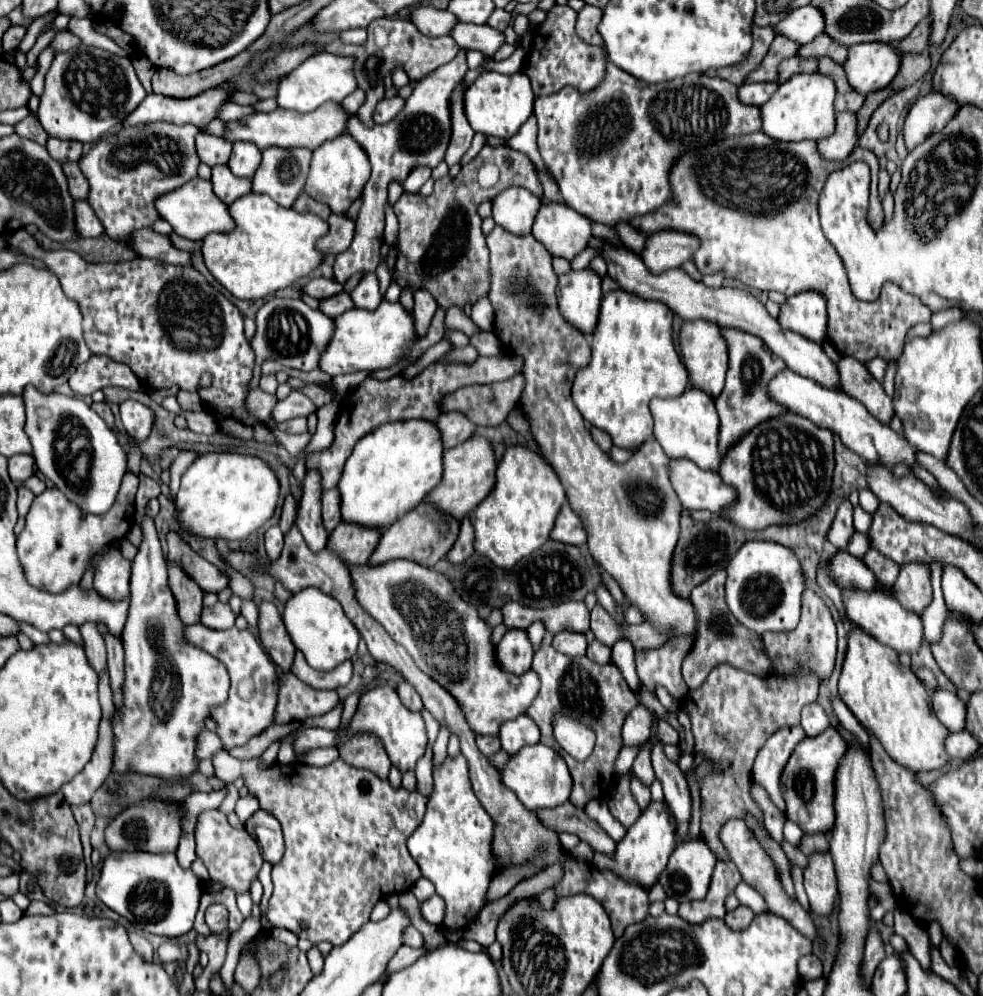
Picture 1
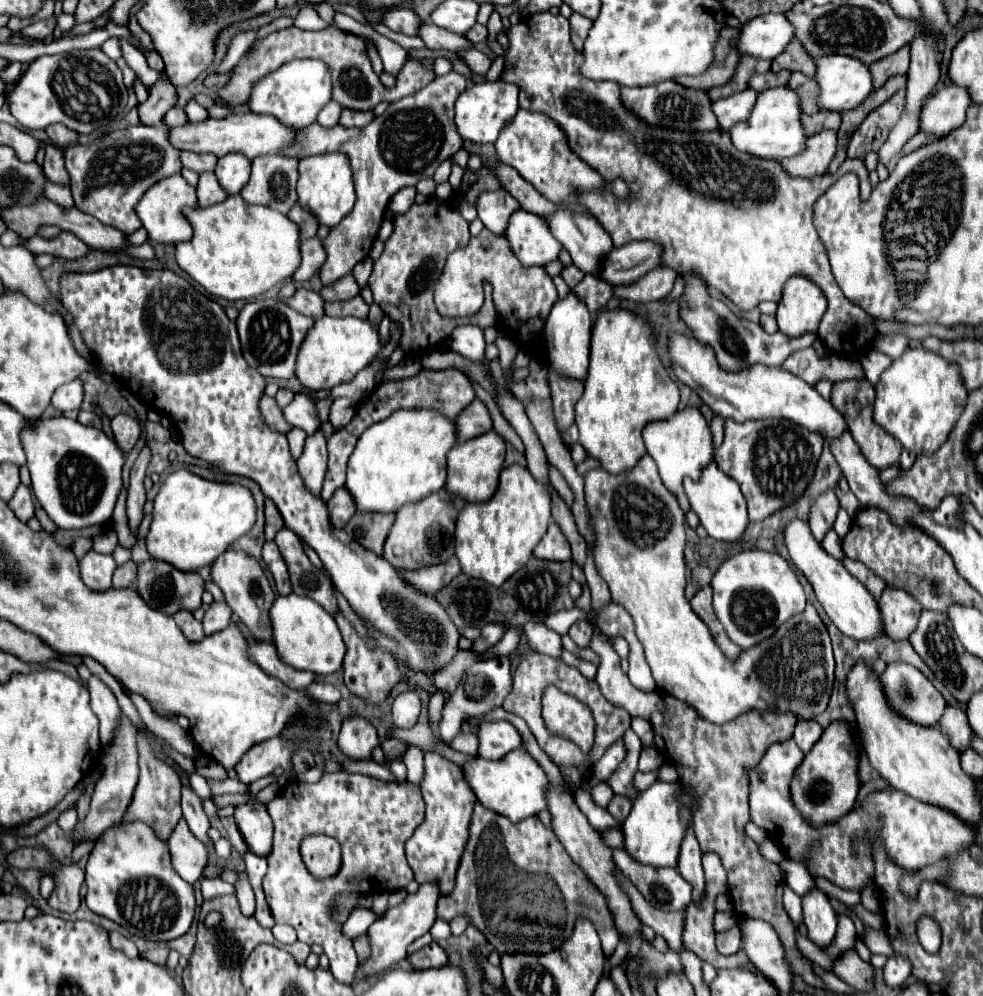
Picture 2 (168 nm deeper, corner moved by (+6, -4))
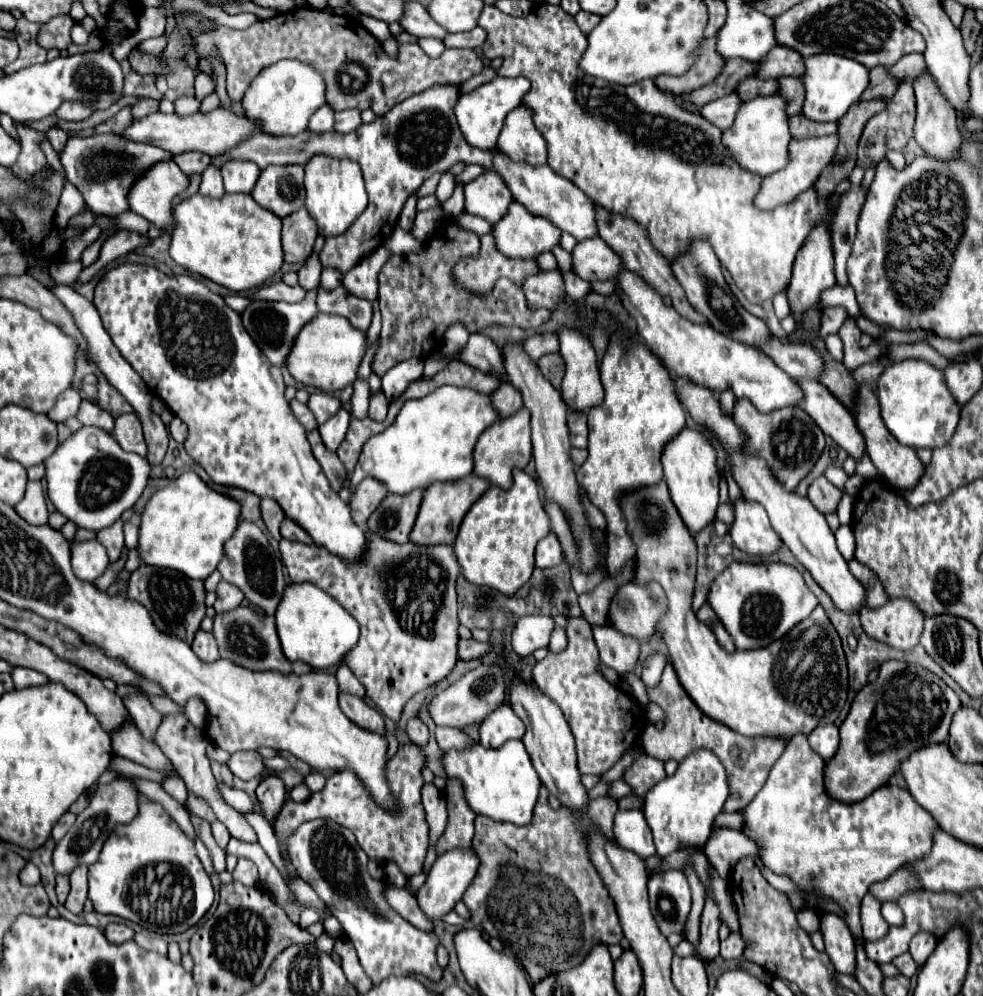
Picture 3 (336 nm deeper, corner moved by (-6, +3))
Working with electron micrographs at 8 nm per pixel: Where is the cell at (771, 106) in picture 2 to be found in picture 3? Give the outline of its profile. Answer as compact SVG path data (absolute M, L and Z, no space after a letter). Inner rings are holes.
M778 93L770 97L756 97L740 107L734 125L724 131L724 145L728 145L728 149L744 169L766 177L788 165L790 161L788 145L792 141L792 133L788 127L786 105L788 101Z

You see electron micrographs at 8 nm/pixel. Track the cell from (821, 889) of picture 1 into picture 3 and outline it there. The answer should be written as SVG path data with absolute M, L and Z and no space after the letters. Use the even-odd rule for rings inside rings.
M822 913L820 931L824 935L826 953L830 955L836 971L854 975L856 947L846 921L836 913Z

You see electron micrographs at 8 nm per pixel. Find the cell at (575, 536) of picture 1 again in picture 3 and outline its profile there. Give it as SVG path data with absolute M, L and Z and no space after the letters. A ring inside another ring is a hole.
M554 533L546 535L536 547L536 567L556 567L562 563L562 547Z

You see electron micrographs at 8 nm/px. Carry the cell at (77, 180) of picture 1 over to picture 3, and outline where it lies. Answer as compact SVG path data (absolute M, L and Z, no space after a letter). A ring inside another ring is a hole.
M52 127L52 129L48 131L48 141L50 141L52 149L60 155L60 153L64 151L66 141L68 141L68 133L66 133L66 131L62 131L62 129L58 129L58 127Z

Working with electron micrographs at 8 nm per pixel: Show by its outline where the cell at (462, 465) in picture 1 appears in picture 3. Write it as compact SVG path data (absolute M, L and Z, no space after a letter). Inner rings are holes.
M526 409L516 411L502 423L494 423L480 435L476 449L474 449L474 471L478 477L508 489L512 485L512 469L524 469L532 457L532 443L530 443L530 413Z

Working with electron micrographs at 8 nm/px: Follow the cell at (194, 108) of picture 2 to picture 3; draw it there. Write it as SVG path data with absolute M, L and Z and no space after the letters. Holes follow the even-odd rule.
M180 97L174 105L176 105L176 113L178 115L190 115L190 113L200 109L200 103L202 101L196 99L196 97Z

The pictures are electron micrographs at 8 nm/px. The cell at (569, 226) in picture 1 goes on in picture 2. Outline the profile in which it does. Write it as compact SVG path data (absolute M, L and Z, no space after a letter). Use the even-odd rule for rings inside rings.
M516 210L510 220L508 228L502 234L508 244L512 244L514 256L524 266L546 266L548 262L558 258L562 250L560 242L552 236L544 220L532 212Z

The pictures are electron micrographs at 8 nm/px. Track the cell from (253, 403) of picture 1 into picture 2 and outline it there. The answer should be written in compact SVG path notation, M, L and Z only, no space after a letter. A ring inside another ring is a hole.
M264 396L260 400L260 410L262 410L262 418L266 420L266 424L272 428L272 430L278 430L278 432L288 432L292 430L292 426L284 420L284 414L282 414L282 408L276 404L274 398L270 396Z

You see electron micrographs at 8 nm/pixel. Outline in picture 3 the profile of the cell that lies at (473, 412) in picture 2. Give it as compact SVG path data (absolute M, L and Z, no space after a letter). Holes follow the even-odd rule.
M510 383L508 385L500 385L490 397L492 397L492 407L498 413L496 421L504 421L506 417L510 417L518 409L522 409L520 393L516 393L516 389Z

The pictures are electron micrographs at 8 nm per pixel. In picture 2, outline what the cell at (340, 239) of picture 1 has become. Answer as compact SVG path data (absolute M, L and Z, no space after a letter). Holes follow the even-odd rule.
M310 238L310 240L304 240L300 244L300 256L302 256L302 262L300 262L300 268L296 268L292 280L296 282L308 282L318 270L320 266L324 264L324 246L318 238Z

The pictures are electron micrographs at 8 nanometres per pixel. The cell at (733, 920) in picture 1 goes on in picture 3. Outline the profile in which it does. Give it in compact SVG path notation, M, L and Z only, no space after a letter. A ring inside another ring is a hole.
M730 933L730 937L722 941L720 955L724 959L738 959L742 957L742 953L744 953L744 939L740 937L740 933Z

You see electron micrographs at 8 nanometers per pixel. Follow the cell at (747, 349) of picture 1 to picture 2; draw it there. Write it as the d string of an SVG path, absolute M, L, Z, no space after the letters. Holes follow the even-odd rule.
M694 272L682 274L682 276L684 276L684 294L680 296L680 318L688 324L688 328L692 330L692 334L700 342L706 342L714 348L718 364L724 370L738 372L738 370L752 366L752 364L780 366L792 352L806 348L806 346L812 346L814 340L818 338L816 332L806 332L804 336L798 336L798 338L788 338L782 332L766 334L760 324L738 318L736 314L730 312L730 308L724 302L712 298L708 294L704 280L694 276Z

